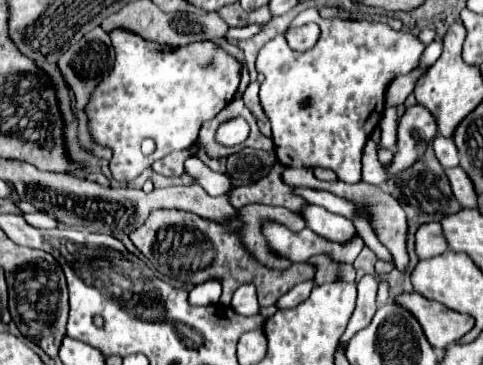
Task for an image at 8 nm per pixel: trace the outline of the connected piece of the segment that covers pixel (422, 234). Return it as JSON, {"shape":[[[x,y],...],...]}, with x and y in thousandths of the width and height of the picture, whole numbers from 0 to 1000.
{"shape":[[[872,611],[859,633],[859,693],[867,710],[888,710],[925,688],[909,611]]]}

